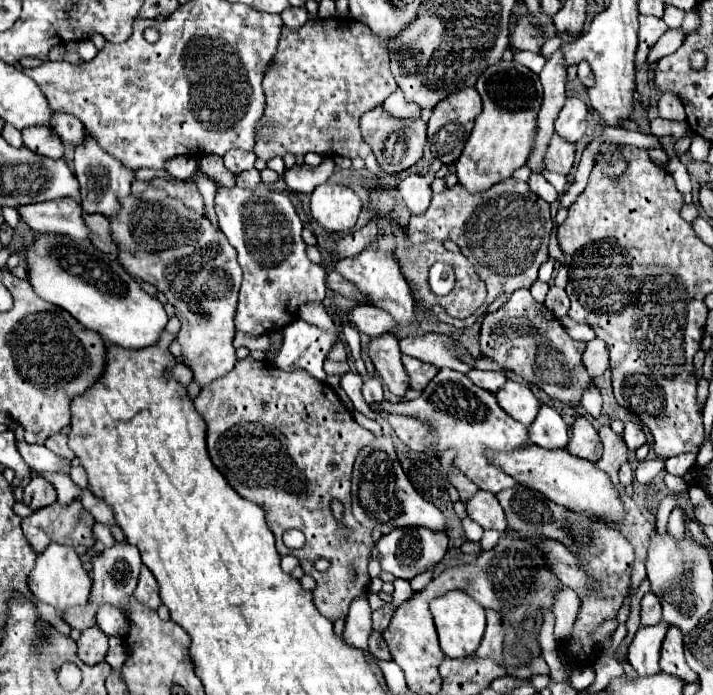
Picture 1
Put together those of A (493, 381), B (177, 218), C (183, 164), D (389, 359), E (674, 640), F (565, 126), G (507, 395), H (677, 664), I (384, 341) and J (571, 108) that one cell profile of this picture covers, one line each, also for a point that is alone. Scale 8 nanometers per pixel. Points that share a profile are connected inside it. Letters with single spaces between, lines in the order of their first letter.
A
B
C
D I
E H
F J
G

